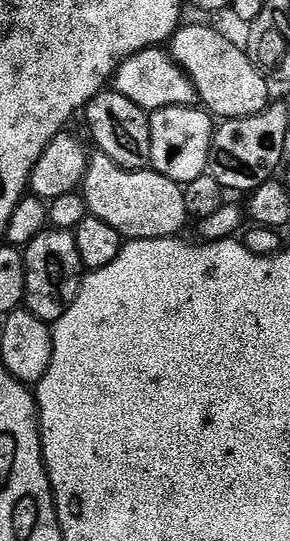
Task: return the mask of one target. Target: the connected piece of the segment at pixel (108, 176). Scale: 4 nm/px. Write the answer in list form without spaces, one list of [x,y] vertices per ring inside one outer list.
[[[97,152],[90,157],[89,170],[79,187],[86,211],[92,217],[111,224],[126,239],[172,238],[180,235],[191,215],[185,203],[182,183],[158,174],[152,168],[125,170],[115,160]]]

